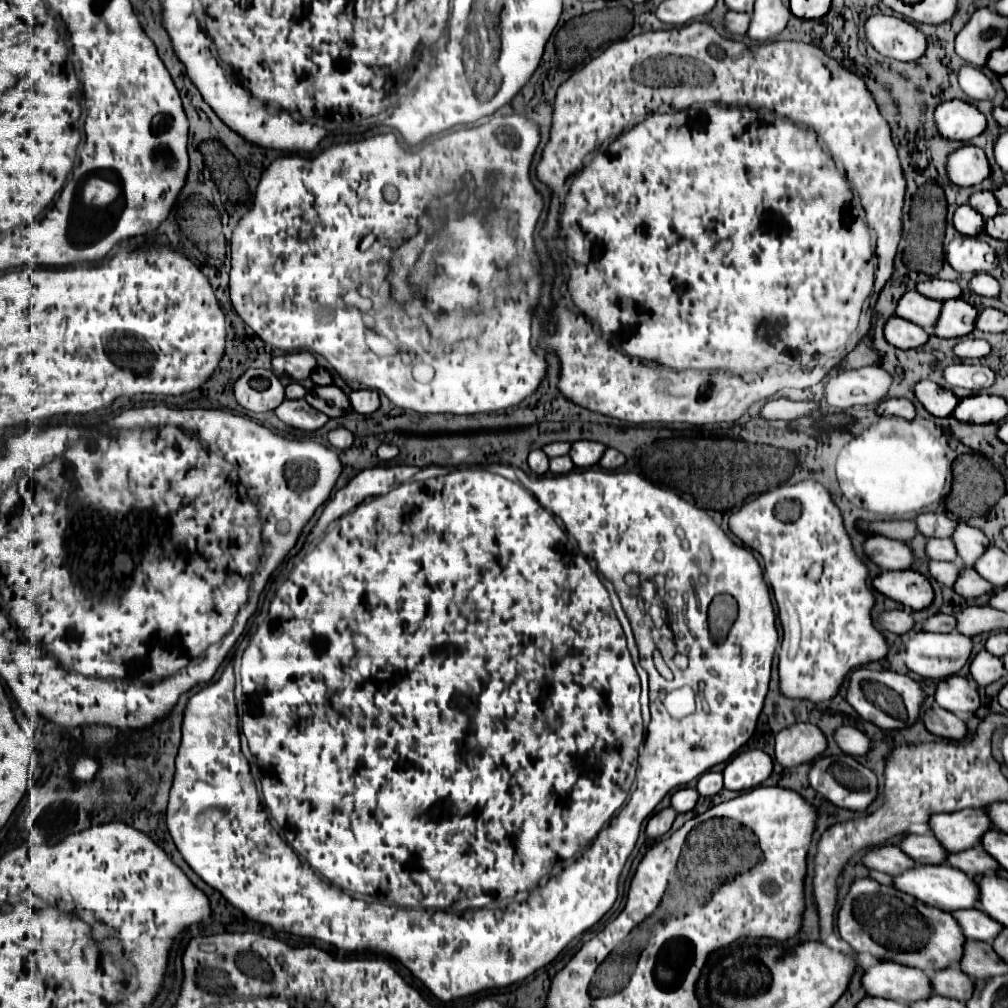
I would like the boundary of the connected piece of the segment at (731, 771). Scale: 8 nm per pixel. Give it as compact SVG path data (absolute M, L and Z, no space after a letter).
M744 750L726 764L722 774L728 790L750 790L772 774L772 758L762 750Z

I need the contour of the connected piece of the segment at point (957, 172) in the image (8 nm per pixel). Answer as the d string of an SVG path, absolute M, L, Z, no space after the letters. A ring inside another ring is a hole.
M962 146L948 156L948 178L958 186L976 186L990 176L990 162L982 148Z

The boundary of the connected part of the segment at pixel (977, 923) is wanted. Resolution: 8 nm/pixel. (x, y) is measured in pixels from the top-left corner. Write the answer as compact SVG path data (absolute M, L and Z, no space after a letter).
M978 908L956 910L956 912L952 912L952 916L960 922L964 936L970 940L992 942L992 938L996 938L1004 930L1004 926L1000 926L1000 922L996 922L994 918L988 918L988 914L980 912Z

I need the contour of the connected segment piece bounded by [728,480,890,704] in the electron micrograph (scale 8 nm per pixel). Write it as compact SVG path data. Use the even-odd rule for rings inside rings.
M802 480L792 486L780 486L776 490L764 492L754 500L744 502L742 508L730 516L728 528L764 560L764 580L774 592L780 624L784 630L778 652L782 696L792 700L808 700L814 704L830 702L836 698L844 678L852 670L888 656L890 644L872 622L876 596L868 586L868 566L858 558L844 528L842 514L834 504L828 488L816 480ZM780 502L782 518L776 514L776 506L780 506Z

